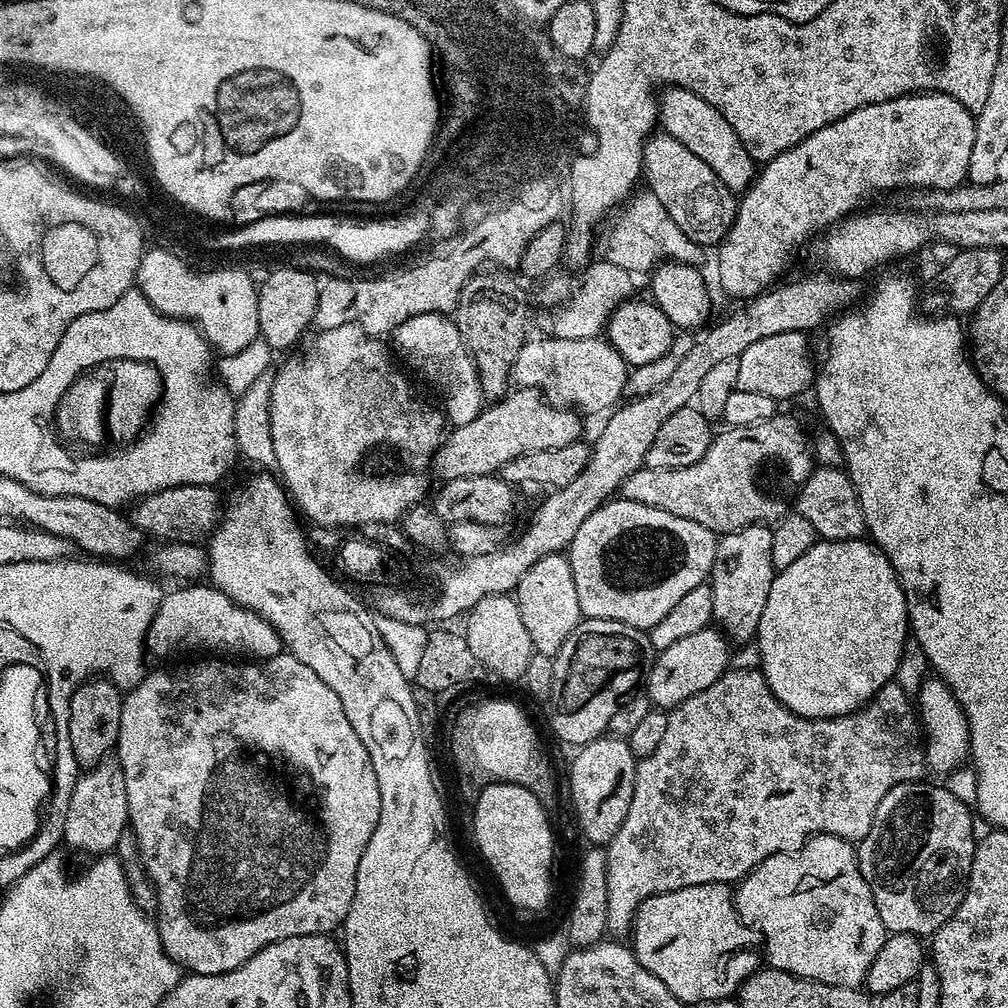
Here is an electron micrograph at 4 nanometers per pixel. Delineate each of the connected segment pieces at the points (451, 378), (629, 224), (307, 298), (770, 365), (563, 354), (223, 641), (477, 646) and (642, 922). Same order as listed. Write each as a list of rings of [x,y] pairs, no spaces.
[[[438,312],[418,314],[414,318],[406,318],[406,322],[397,326],[394,339],[397,348],[395,351],[398,356],[400,351],[399,359],[405,365],[413,364],[416,368],[424,368],[425,374],[436,380],[441,394],[444,395],[442,411],[449,425],[474,422],[474,418],[478,418],[486,401],[478,382],[474,358],[464,344],[464,335],[458,330],[455,319]]]
[[[640,191],[623,201],[611,217],[613,220],[608,228],[608,241],[605,242],[602,252],[603,259],[614,266],[622,266],[622,270],[633,274],[651,273],[656,265],[665,262],[703,265],[705,245],[694,242],[694,238],[686,238],[674,218],[666,214],[666,206],[662,206],[662,202],[658,202],[652,192]]]
[[[273,267],[272,273],[259,281],[258,326],[262,340],[273,350],[292,348],[300,340],[300,335],[313,327],[318,306],[321,281],[313,273],[300,268]]]
[[[787,332],[786,334],[770,334],[770,338],[762,338],[758,342],[753,342],[753,344],[747,348],[744,353],[741,354],[740,361],[738,362],[738,382],[736,387],[742,390],[751,390],[753,392],[758,392],[758,394],[770,394],[770,398],[774,398],[777,402],[784,402],[788,400],[791,396],[800,396],[804,391],[811,389],[813,387],[814,381],[818,375],[817,369],[814,367],[814,360],[812,364],[812,348],[808,345],[809,337],[803,332]]]
[[[600,336],[569,340],[547,339],[529,338],[524,341],[522,350],[518,350],[518,358],[514,358],[511,379],[513,385],[537,388],[545,400],[584,414],[607,413],[621,403],[626,392],[630,365],[607,339]]]
[[[200,586],[177,587],[180,588],[177,592],[169,596],[167,593],[161,599],[146,641],[151,655],[152,652],[156,656],[166,655],[168,644],[172,648],[209,648],[212,654],[235,654],[256,662],[281,655],[282,641],[270,622],[263,620],[254,610],[235,604],[217,588],[196,587]]]
[[[487,596],[482,598],[467,613],[468,625],[462,628],[462,635],[474,653],[474,658],[489,673],[501,676],[504,680],[519,681],[523,677],[534,649],[530,642],[530,634],[526,634],[526,625],[522,623],[522,614],[518,610],[515,599],[507,596]]]
[[[727,884],[686,886],[666,894],[646,898],[636,911],[636,920],[630,933],[630,947],[650,974],[654,974],[686,1006],[698,1006],[707,1000],[727,1000],[739,993],[745,980],[749,980],[761,967],[762,952],[758,947],[757,933],[740,921],[736,913],[734,892]]]

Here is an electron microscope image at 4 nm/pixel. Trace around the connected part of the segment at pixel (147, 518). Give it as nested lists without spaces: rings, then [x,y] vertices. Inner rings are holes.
[[[189,482],[149,496],[141,496],[131,505],[132,524],[149,537],[160,536],[156,538],[164,542],[195,544],[203,541],[218,523],[218,505],[221,500],[219,494],[212,488],[215,487],[204,482]]]

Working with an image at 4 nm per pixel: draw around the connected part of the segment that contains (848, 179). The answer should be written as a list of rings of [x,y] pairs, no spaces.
[[[914,92],[910,96],[899,96],[886,102],[878,102],[870,106],[862,106],[850,114],[846,114],[840,120],[835,120],[832,124],[822,126],[814,134],[810,134],[802,142],[798,142],[790,150],[778,154],[773,160],[767,161],[764,168],[755,173],[752,185],[739,197],[736,205],[736,217],[730,226],[730,230],[720,241],[718,251],[720,257],[716,260],[716,276],[720,279],[720,284],[724,287],[724,292],[728,296],[744,296],[740,298],[751,298],[760,295],[761,292],[771,289],[777,283],[776,280],[792,264],[792,259],[796,256],[796,251],[807,242],[808,236],[819,237],[828,231],[834,224],[841,220],[859,213],[865,207],[864,200],[871,196],[876,196],[879,192],[892,192],[895,188],[909,190],[914,188],[954,188],[965,183],[968,178],[968,167],[970,166],[970,150],[974,146],[974,126],[976,125],[975,115],[962,102],[950,98],[947,92]]]

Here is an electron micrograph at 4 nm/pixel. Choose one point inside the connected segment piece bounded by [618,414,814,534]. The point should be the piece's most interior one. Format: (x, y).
(750, 475)

